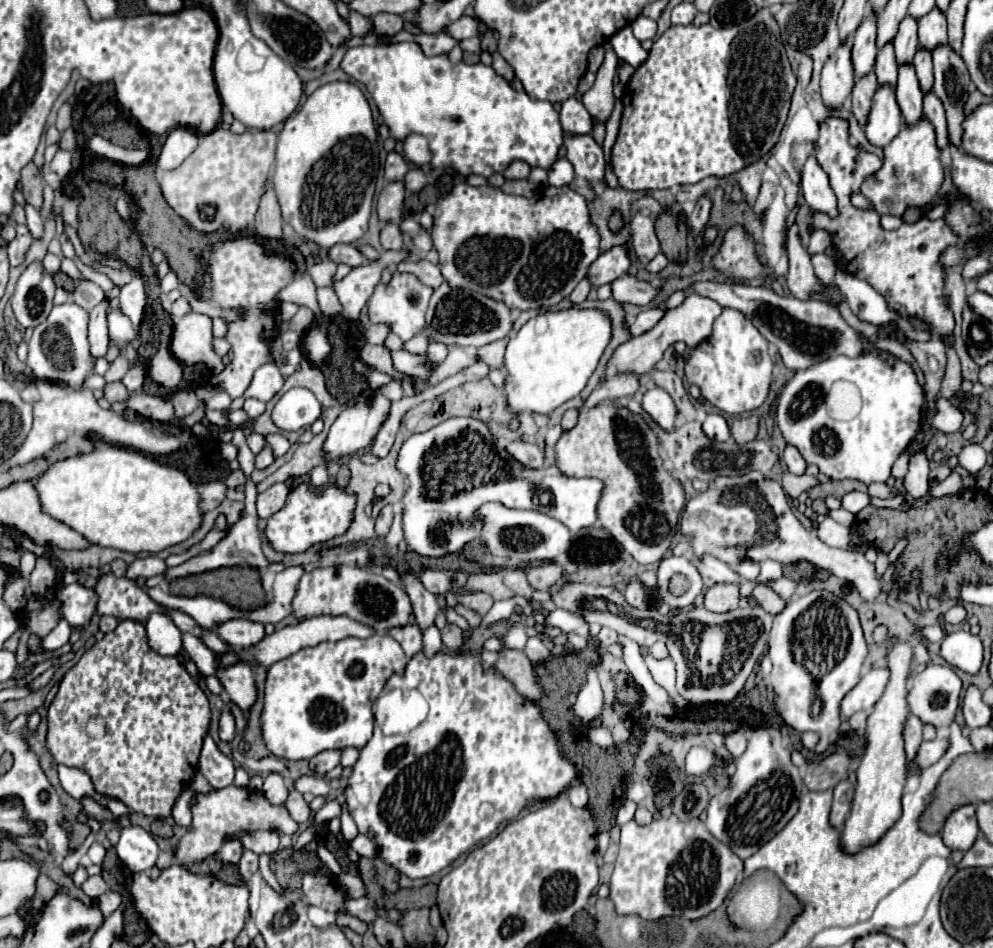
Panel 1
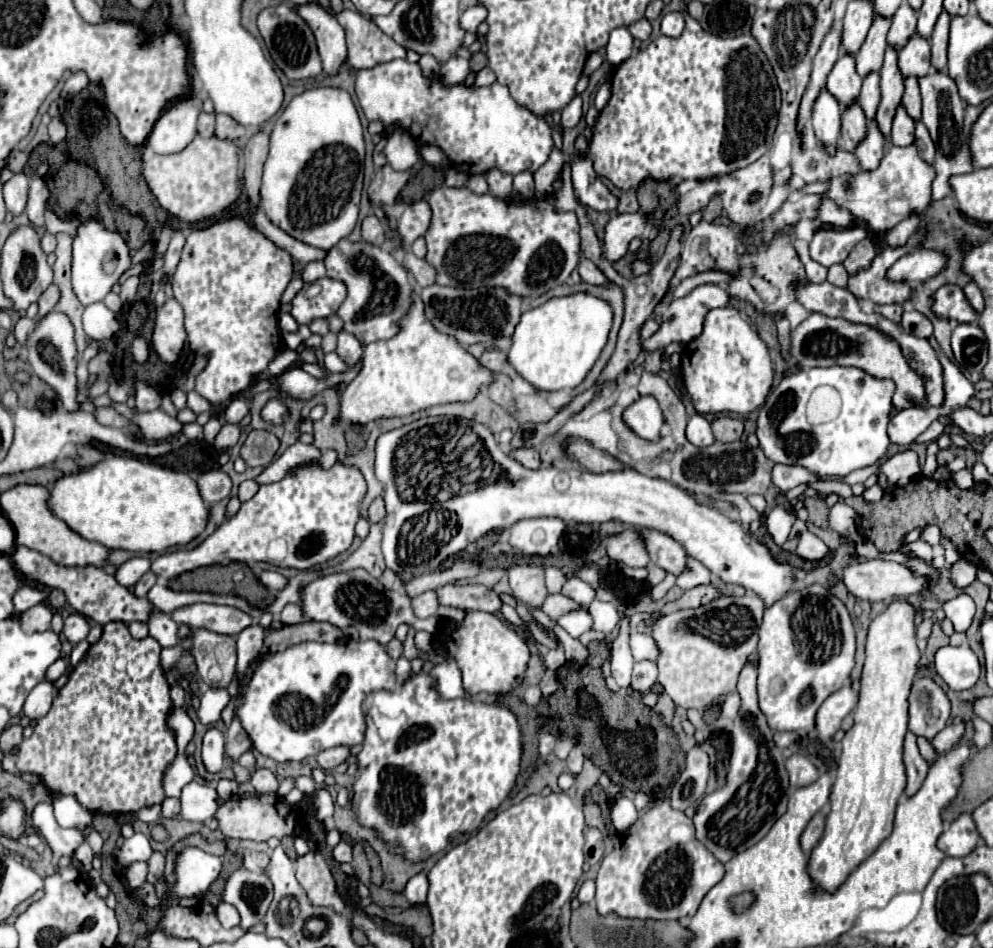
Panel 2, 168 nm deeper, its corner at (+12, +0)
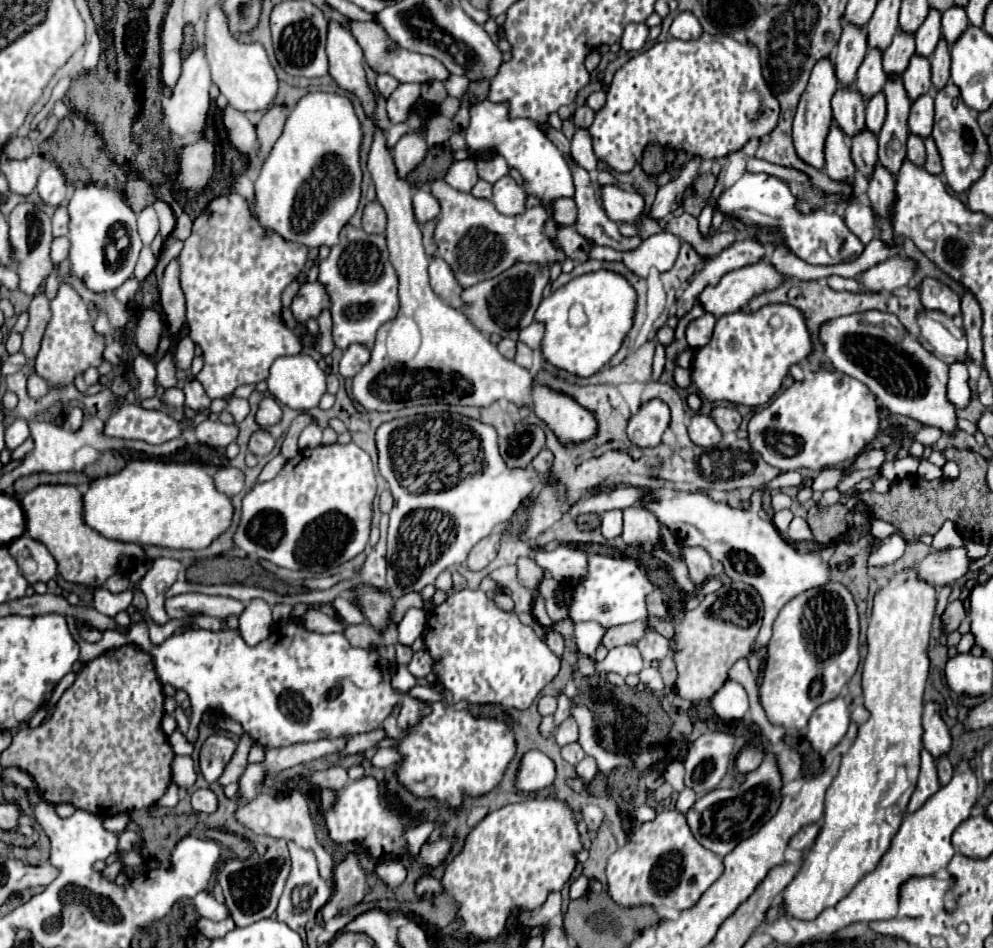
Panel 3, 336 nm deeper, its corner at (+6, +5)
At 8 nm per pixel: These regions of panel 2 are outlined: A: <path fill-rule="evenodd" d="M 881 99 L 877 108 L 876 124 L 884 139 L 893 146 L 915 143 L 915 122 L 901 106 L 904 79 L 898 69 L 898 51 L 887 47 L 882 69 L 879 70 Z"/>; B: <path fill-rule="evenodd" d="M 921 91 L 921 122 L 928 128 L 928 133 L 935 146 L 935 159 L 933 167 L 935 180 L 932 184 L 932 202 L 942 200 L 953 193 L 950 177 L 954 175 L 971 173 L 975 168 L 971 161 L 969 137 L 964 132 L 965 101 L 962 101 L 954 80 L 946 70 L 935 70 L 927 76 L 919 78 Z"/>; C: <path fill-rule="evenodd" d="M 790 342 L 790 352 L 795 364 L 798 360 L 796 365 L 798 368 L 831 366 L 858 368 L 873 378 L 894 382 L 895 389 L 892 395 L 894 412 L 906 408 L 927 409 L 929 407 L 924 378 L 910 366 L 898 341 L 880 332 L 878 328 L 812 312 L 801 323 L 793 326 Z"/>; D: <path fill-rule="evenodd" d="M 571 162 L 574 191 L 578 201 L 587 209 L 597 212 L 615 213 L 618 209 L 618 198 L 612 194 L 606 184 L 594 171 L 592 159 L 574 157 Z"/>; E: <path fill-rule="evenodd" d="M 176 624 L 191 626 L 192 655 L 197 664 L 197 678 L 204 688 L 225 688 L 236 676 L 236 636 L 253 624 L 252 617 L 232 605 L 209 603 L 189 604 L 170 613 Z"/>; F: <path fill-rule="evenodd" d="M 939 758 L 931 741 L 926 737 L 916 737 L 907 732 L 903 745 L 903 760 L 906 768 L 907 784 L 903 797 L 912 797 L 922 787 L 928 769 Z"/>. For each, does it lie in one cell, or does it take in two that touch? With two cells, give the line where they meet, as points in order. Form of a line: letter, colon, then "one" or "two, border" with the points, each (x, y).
A: two, border (900, 106), (894, 113), (887, 140)
B: one
C: one
D: one
E: two, border (193, 629), (202, 627), (218, 633), (235, 636)
F: two, border (917, 737), (916, 744), (919, 753), (930, 764)

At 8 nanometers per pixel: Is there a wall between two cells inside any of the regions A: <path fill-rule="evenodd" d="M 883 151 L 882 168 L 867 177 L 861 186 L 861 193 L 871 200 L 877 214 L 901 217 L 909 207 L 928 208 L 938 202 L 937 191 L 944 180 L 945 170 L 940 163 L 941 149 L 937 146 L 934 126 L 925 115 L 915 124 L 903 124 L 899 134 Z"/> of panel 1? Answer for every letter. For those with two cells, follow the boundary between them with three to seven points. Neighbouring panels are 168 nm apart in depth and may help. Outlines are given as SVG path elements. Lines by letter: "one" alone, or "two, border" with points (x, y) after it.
A: one

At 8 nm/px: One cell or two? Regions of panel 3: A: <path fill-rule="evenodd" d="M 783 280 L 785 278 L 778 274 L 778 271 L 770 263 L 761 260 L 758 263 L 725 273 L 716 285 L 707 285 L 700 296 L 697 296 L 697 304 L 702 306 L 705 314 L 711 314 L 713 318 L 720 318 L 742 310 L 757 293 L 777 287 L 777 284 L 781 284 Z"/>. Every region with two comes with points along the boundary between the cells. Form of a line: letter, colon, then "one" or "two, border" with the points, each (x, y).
A: one

